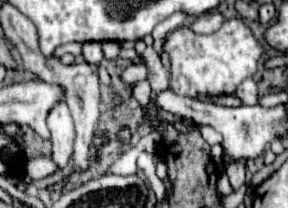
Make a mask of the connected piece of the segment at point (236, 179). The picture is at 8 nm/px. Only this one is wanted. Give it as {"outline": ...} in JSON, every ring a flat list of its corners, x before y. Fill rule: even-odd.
{"outline":[[230,161,226,163,226,175,230,177,230,183,234,189,240,189,246,179,246,167,242,161]]}

